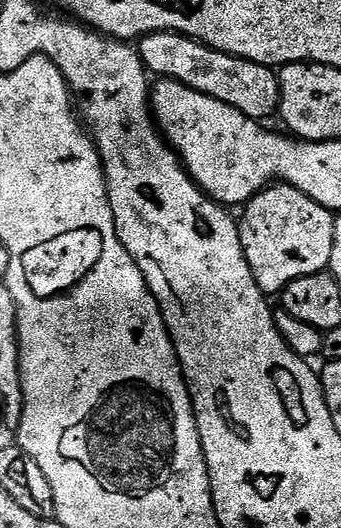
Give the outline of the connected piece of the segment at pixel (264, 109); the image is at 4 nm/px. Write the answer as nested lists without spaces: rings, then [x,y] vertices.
[[[148,33],[139,38],[138,52],[149,74],[210,95],[258,122],[280,108],[280,79],[275,68],[212,49],[181,33]]]

